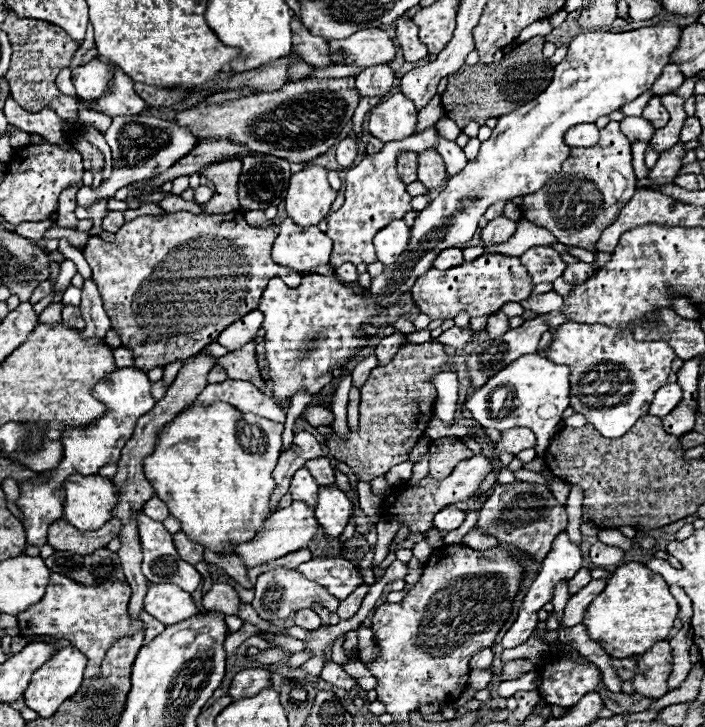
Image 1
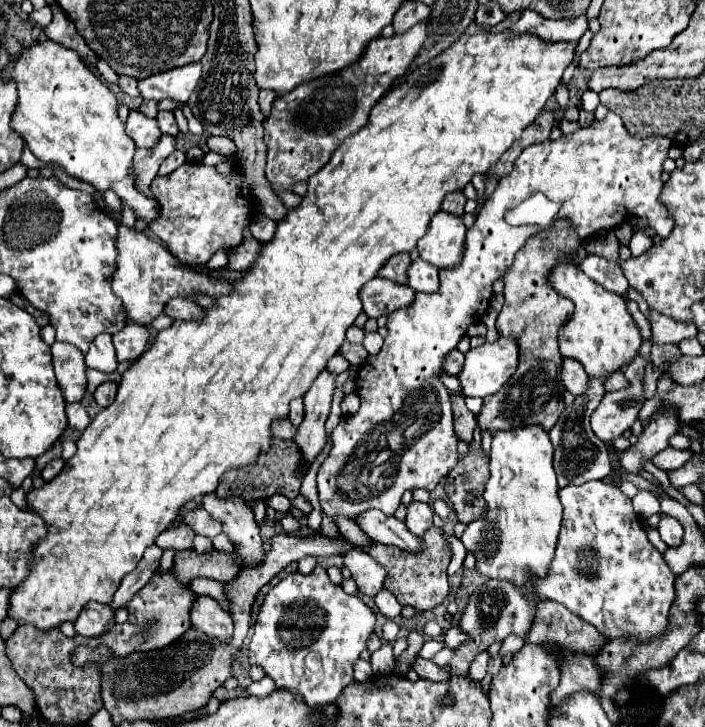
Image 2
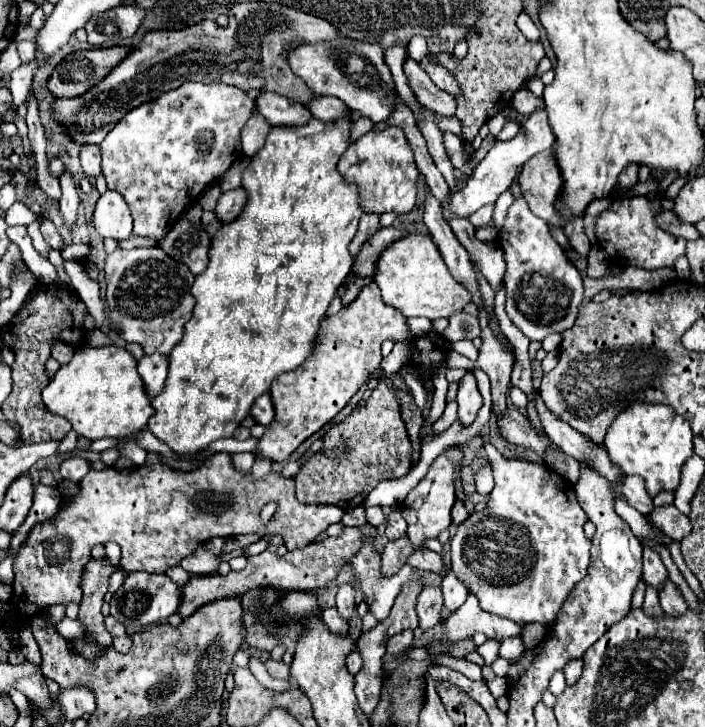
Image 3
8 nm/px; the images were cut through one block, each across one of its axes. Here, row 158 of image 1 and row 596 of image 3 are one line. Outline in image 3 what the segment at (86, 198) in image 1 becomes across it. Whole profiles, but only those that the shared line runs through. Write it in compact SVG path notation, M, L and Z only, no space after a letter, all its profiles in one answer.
M130 572L122 588L110 600L110 614L122 622L126 628L138 632L140 626L156 624L174 614L180 606L180 588L166 574L148 574L148 572Z

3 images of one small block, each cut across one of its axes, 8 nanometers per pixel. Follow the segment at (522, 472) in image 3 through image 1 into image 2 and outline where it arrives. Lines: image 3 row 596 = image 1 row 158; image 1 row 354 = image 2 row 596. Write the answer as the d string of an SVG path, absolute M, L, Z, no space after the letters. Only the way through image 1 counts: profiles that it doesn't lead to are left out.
M316 566L308 576L292 572L266 594L260 606L254 636L248 646L250 648L248 662L250 666L264 668L266 676L270 676L276 682L276 688L302 694L306 704L310 706L328 704L334 702L340 696L340 692L354 680L352 666L358 660L360 652L366 648L366 640L374 632L374 624L376 616L360 600L360 596L350 596L342 590L342 586L334 586L324 568Z

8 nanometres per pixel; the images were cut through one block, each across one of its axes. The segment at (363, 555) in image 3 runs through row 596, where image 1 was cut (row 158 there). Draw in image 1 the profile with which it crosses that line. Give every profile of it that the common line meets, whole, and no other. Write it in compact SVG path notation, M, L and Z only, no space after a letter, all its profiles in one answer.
M428 128L420 134L408 136L406 140L384 144L384 148L378 154L366 154L364 160L358 166L352 166L346 170L346 202L344 206L328 216L328 236L334 242L334 250L330 256L330 266L338 268L344 262L352 264L372 264L376 262L372 238L378 230L386 228L390 222L404 218L406 212L412 212L412 196L406 192L406 184L396 174L394 160L398 152L420 153L436 147L436 130Z

